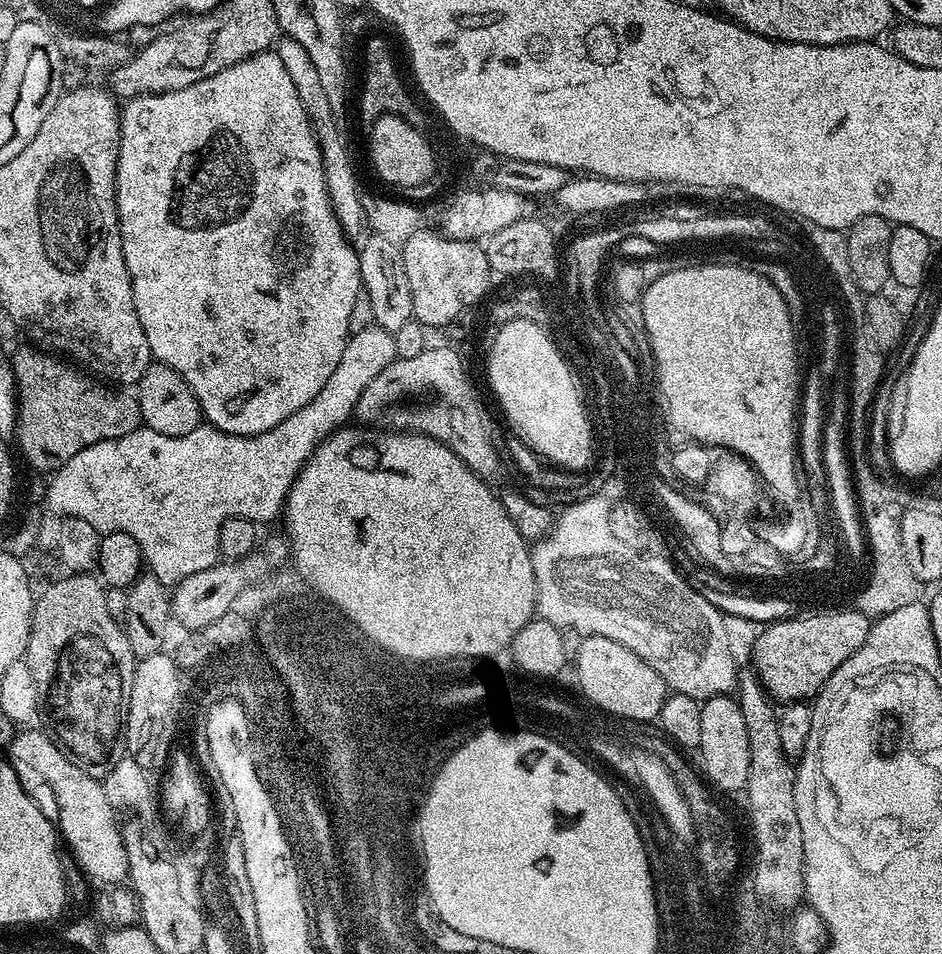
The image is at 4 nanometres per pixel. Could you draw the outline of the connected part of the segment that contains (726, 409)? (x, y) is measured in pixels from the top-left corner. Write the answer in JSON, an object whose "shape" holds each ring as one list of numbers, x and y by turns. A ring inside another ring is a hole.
{"shape":[[696,264,693,268,676,268,673,272,664,272,656,281,654,279,647,285,643,292,642,305,644,309,645,329,650,330,650,334,654,337,656,344,656,357,658,358,658,375,663,381,663,394,666,397,666,407,672,408,672,425,673,429,678,430,684,436,689,436,689,441,695,442,700,446,709,446,728,448,739,454,742,459,748,460,753,465,761,481,766,485,767,491,771,492,772,500,776,500,782,496,792,496,792,492,796,492,796,484,792,484,792,396,801,399,802,396,802,375,800,376,800,364,796,361,796,348,798,348,797,335,793,330,788,328,788,316,784,316,784,300,782,294,778,292,774,285,772,285,766,277,761,276,759,272,753,271,751,267,745,266,743,268,740,264]]}

